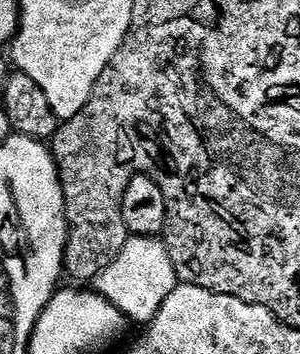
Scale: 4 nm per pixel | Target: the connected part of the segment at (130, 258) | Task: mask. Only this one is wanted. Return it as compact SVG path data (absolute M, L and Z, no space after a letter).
M129 237L128 243L118 252L114 264L106 268L94 279L94 289L101 294L114 308L118 308L129 323L147 324L160 311L160 306L174 292L178 279L174 272L174 264L170 260L170 252L159 237Z

